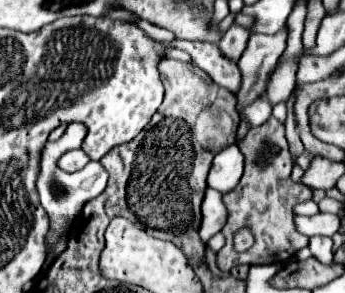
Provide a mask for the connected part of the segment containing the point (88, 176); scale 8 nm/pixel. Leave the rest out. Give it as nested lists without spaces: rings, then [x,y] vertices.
[[[69,124],[67,132],[63,134],[61,140],[57,142],[47,142],[45,144],[45,150],[43,150],[43,158],[41,158],[41,174],[39,174],[39,180],[37,180],[37,190],[39,190],[39,198],[41,198],[41,204],[43,208],[47,210],[49,218],[51,218],[51,230],[49,230],[49,256],[47,260],[53,260],[53,246],[63,238],[67,236],[67,222],[71,222],[75,216],[79,216],[83,204],[87,204],[89,200],[97,198],[105,186],[107,186],[107,180],[109,180],[109,174],[107,170],[103,168],[101,162],[89,162],[85,166],[85,170],[79,170],[79,172],[63,172],[57,168],[57,160],[63,152],[71,150],[71,148],[81,148],[83,144],[83,138],[87,136],[87,128],[83,124]]]

